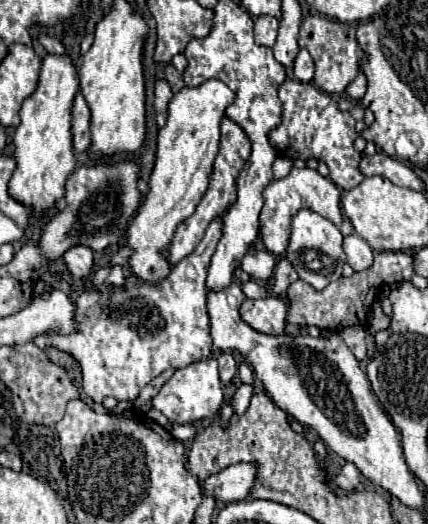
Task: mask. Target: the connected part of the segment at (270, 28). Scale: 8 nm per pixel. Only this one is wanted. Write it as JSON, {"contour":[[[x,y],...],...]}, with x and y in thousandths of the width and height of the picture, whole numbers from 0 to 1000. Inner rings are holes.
{"contour":[[[607,31],[593,46],[598,84],[607,88],[640,88],[650,69],[650,38],[640,31]]]}

